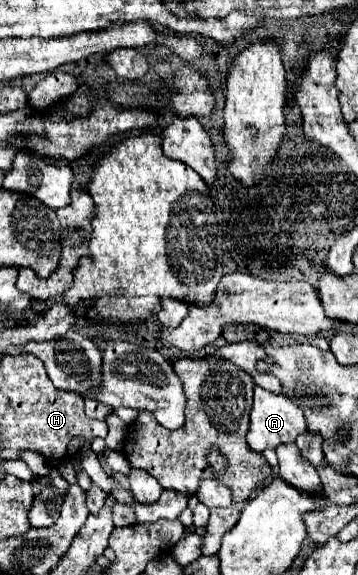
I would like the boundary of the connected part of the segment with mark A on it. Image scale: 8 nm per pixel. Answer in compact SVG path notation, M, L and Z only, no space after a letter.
M255 386L255 398L253 398L253 408L251 408L251 422L249 422L249 432L247 432L247 444L255 452L263 452L267 448L275 448L279 444L295 442L299 434L303 434L307 428L303 410L285 394L273 394L267 392L259 386Z

